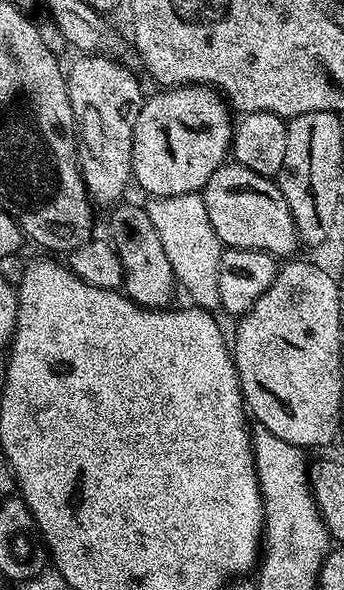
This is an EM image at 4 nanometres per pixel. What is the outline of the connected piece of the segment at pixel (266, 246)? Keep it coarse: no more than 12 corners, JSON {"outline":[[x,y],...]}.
{"outline":[[224,162],[201,195],[224,246],[290,257],[293,214],[272,177]]}

